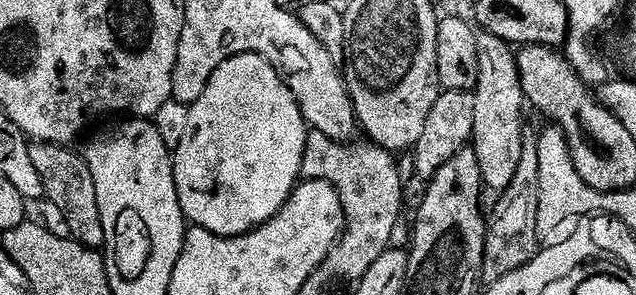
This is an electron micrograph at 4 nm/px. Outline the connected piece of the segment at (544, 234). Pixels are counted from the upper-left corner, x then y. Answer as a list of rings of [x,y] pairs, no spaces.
[[[548,125],[547,128],[541,133],[540,137],[537,136],[537,157],[538,157],[538,172],[540,173],[540,205],[537,207],[537,215],[536,215],[536,233],[537,237],[540,241],[545,241],[547,246],[551,245],[556,239],[554,239],[554,235],[560,235],[562,239],[566,239],[566,235],[570,235],[572,231],[574,231],[574,227],[576,227],[576,223],[578,223],[578,219],[586,218],[588,219],[590,216],[593,216],[596,212],[599,214],[608,213],[609,205],[605,202],[599,202],[599,193],[600,191],[592,189],[591,186],[587,185],[582,177],[580,177],[580,173],[576,171],[575,162],[572,161],[571,149],[570,145],[567,143],[567,137],[565,131],[562,130],[561,127],[557,125]]]

